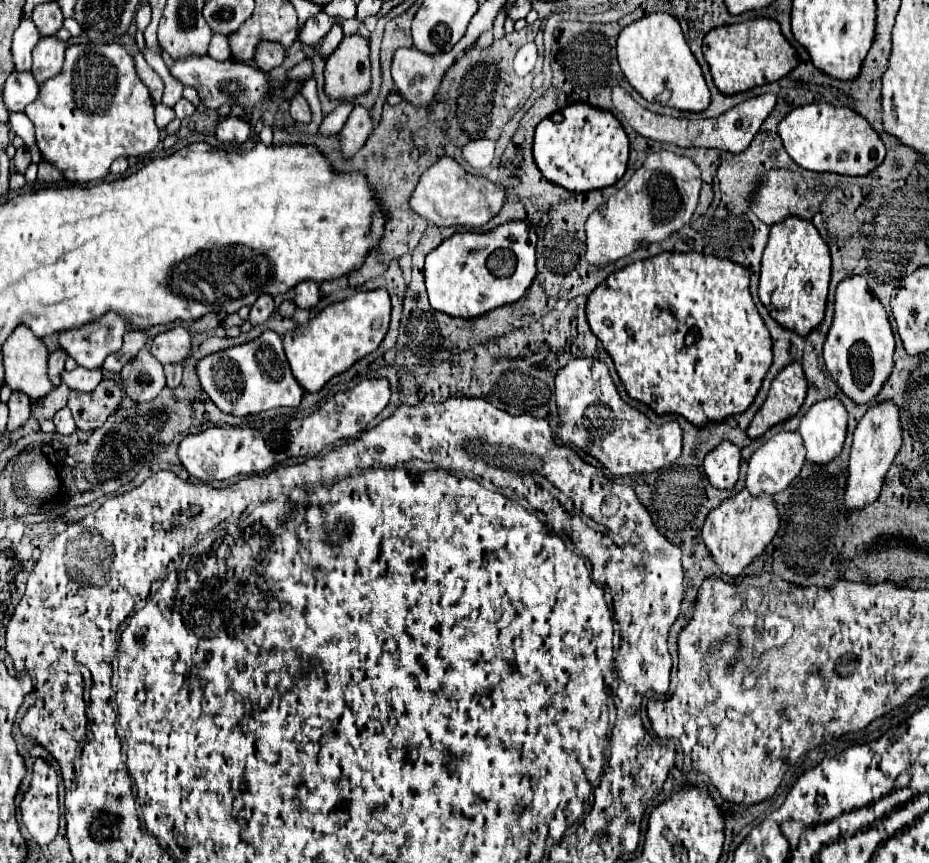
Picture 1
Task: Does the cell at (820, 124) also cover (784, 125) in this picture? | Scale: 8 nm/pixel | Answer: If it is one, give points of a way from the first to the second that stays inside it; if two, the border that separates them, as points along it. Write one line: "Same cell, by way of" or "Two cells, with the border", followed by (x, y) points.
Same cell, by way of (786, 129)

